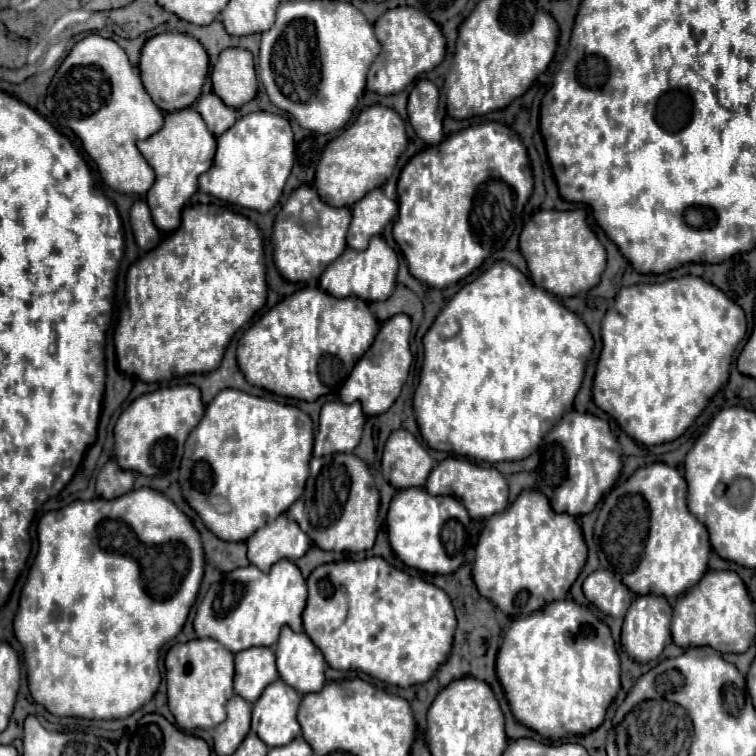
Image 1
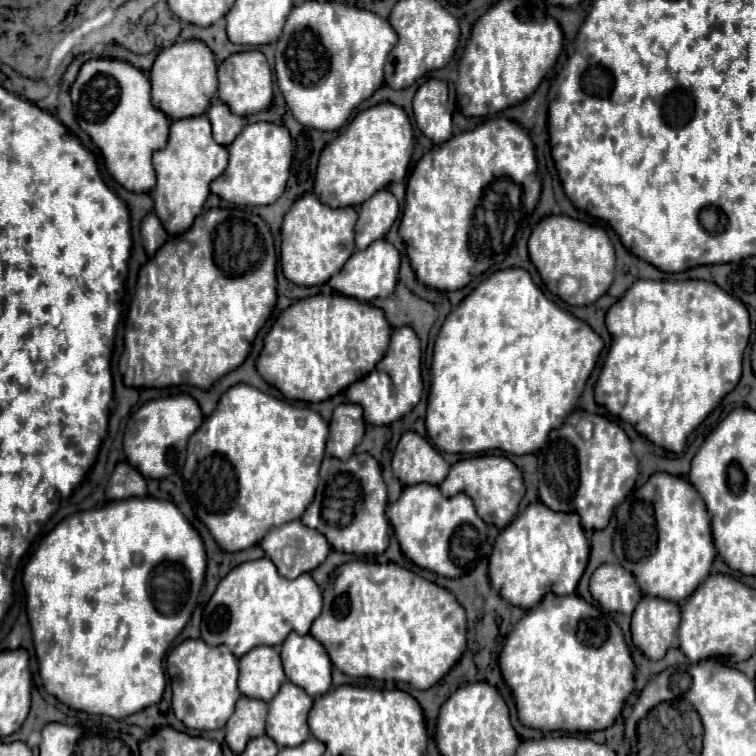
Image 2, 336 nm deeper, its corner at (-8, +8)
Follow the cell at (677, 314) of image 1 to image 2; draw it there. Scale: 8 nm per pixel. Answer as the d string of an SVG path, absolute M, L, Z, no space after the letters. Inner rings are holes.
M636 280L608 310L606 326L612 336L612 346L594 388L596 402L610 414L632 424L636 432L650 438L656 446L682 452L688 436L740 380L742 356L750 338L750 316L746 306L720 286L704 280Z

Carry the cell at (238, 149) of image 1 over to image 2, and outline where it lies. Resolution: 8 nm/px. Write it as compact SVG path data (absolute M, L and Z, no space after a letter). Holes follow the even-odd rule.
M272 122L248 124L228 146L228 152L230 164L226 172L210 184L216 196L236 206L264 206L282 196L292 164L292 138L284 126Z

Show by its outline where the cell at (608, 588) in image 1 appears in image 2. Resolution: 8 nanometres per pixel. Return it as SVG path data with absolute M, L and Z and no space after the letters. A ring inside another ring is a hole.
M602 564L590 578L592 598L608 612L632 614L642 598L634 576L620 564Z

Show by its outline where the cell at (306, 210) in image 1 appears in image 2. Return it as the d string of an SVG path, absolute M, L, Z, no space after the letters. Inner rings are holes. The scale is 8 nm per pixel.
M312 192L300 196L290 212L284 216L282 224L282 246L280 262L284 276L298 286L320 286L334 276L348 256L356 250L354 246L354 226L356 226L354 208L328 208Z

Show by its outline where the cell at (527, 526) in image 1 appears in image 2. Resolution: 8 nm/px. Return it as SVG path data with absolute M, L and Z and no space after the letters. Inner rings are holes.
M534 502L498 534L490 556L490 584L504 600L528 610L548 592L558 596L576 592L588 562L588 552L588 542L576 512L552 512L544 504Z

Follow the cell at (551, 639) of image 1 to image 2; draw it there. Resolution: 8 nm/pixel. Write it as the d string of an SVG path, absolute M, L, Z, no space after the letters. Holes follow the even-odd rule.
M548 594L544 600L526 612L506 638L500 654L502 676L516 698L518 718L524 726L538 730L564 732L594 732L614 724L622 712L624 700L634 692L634 662L624 642L620 626L602 610L584 602L580 596Z

